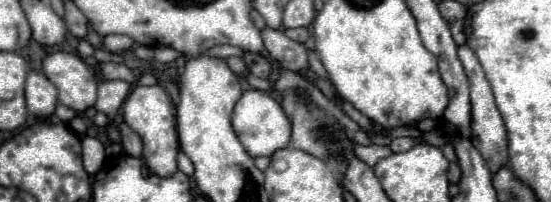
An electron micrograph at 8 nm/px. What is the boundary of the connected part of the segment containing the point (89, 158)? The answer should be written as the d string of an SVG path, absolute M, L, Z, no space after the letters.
M94 137L82 139L82 161L84 165L102 165L106 159L104 145Z

